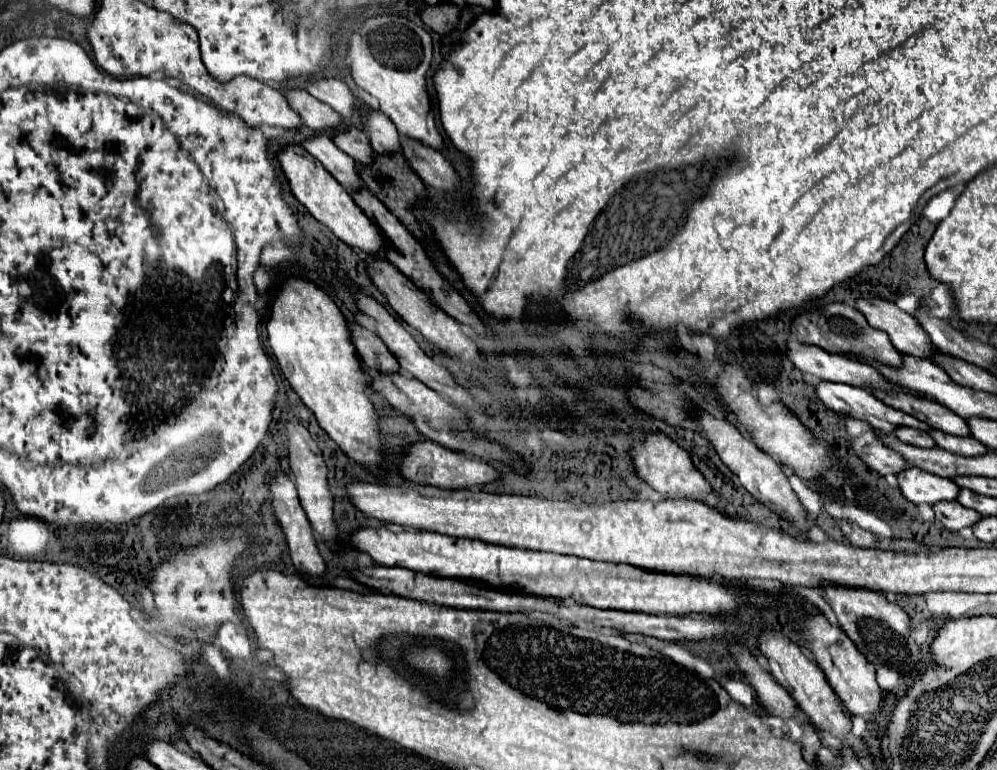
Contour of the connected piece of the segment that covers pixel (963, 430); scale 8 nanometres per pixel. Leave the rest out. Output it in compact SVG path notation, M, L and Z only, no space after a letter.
M871 390L875 398L885 402L887 406L893 406L897 410L903 410L905 414L911 414L919 418L921 422L927 422L931 428L943 430L947 434L955 436L971 436L967 422L957 416L955 412L947 410L939 402L915 394L905 394L905 392L885 392L885 390Z

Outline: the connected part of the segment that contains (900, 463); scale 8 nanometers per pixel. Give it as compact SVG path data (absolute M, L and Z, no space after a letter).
M863 432L857 438L851 438L849 446L871 470L879 472L881 476L897 474L907 468L905 460L891 448L883 446L883 442L879 442L879 438L873 432Z

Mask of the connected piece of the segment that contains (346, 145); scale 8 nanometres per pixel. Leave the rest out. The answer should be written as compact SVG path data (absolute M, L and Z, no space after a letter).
M347 126L343 134L335 134L333 142L361 166L371 166L375 160L375 150L371 148L369 138L363 138L363 130L359 128Z

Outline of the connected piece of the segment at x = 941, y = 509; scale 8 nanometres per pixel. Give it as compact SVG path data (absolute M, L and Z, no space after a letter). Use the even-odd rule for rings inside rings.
M957 500L937 502L937 504L933 504L933 512L935 512L937 520L941 520L941 524L953 532L967 528L967 526L973 526L981 518L975 510L961 506Z

